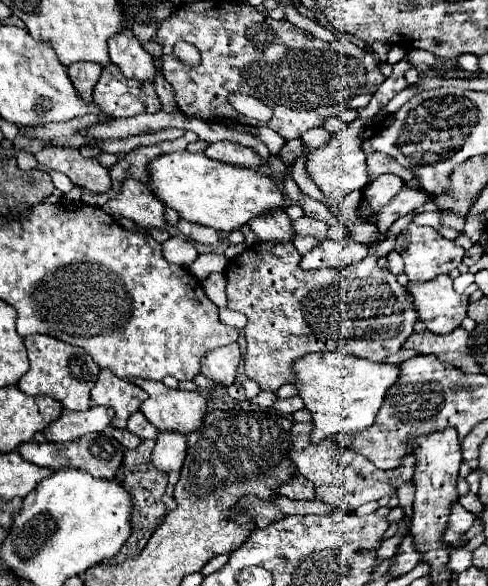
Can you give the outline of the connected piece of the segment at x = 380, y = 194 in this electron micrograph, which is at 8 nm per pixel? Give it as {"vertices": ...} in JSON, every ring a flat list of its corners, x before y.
{"vertices":[[383,174,377,180,371,180,369,184,363,186,363,200,367,202,369,208,369,220,375,222,377,214,383,206,389,204,389,200,395,198,395,194,401,192,405,182,393,174]]}

